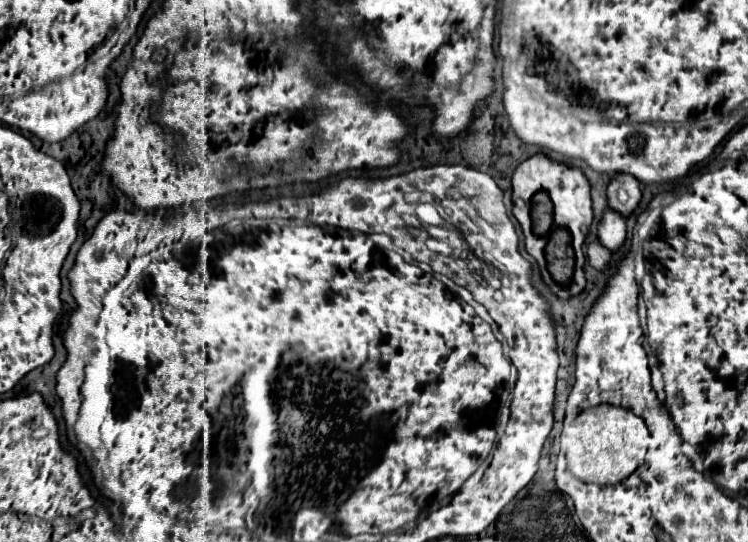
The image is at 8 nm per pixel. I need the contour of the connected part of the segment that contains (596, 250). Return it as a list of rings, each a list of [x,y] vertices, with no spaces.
[[[595,239],[593,243],[589,243],[587,255],[589,255],[591,265],[597,267],[597,269],[605,269],[607,263],[611,261],[611,251],[609,249],[603,249],[603,245],[599,245],[599,239]]]

